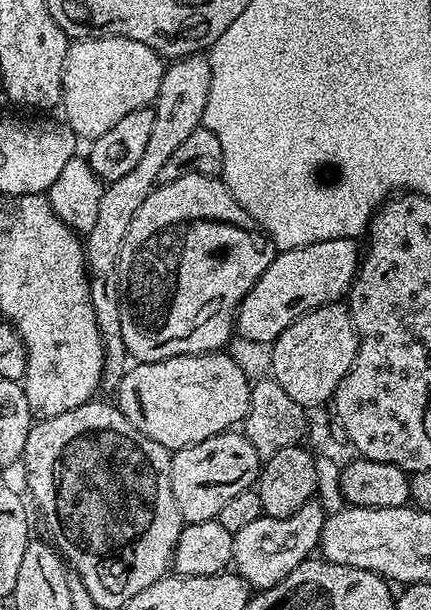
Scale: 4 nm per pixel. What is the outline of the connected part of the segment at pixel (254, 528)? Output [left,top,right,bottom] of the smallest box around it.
[232,500,326,590]

